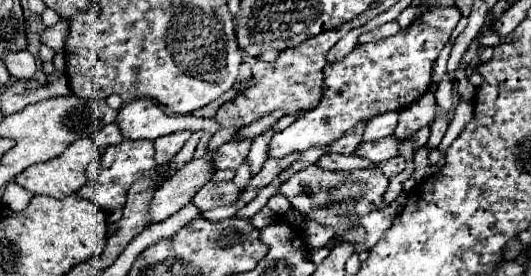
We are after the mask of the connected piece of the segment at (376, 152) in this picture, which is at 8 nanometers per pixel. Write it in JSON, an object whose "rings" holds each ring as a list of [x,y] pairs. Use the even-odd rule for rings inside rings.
{"rings":[[[387,136],[377,142],[361,142],[357,148],[357,154],[371,160],[371,162],[383,162],[383,160],[399,156],[401,144],[403,144],[403,140],[399,140],[395,136]]]}

